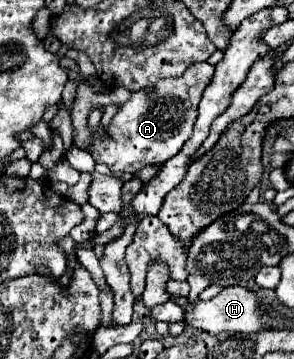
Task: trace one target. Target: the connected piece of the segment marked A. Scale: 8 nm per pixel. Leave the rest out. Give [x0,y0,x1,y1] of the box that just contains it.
[89,63,215,175]

